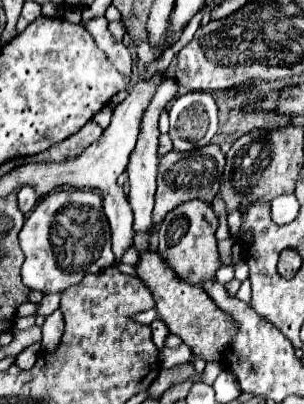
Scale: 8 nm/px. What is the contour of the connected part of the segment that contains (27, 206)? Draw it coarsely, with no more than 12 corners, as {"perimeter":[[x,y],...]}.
{"perimeter":[[30,186],[18,192],[18,206],[24,214],[34,210],[38,198]]}

